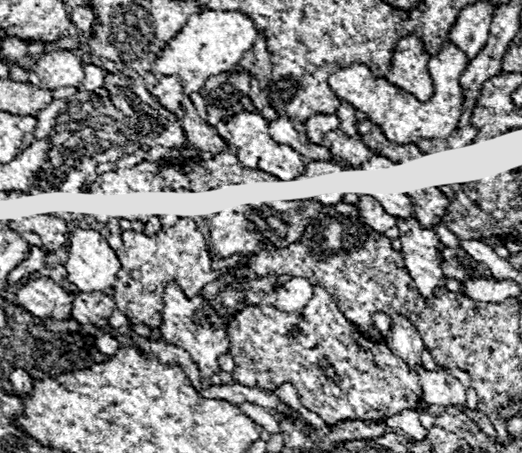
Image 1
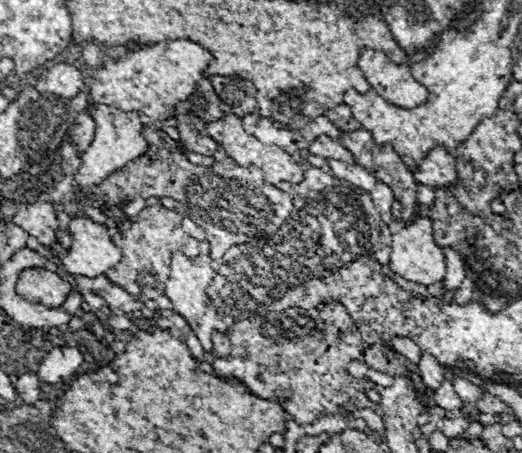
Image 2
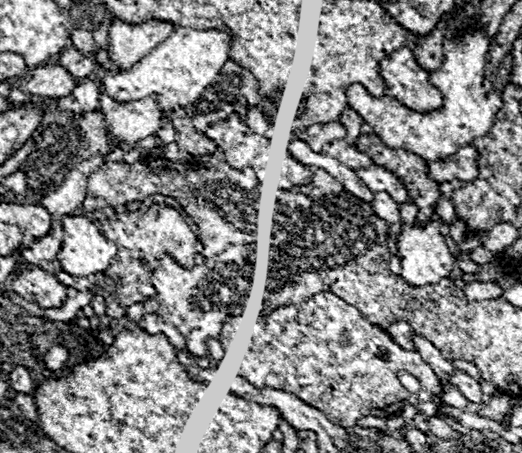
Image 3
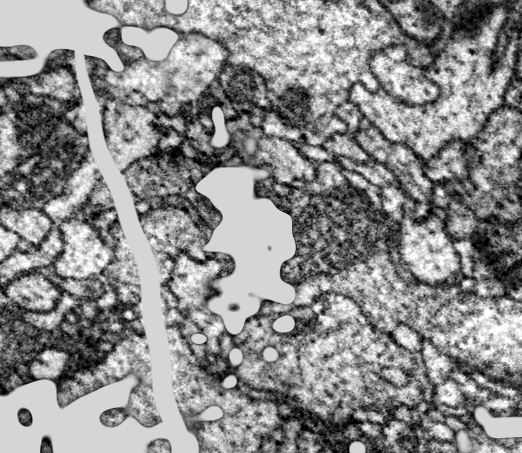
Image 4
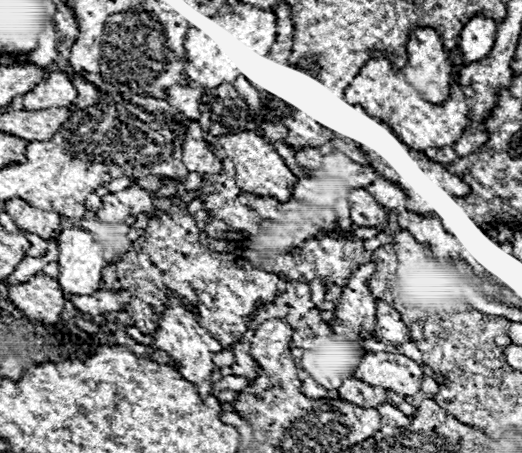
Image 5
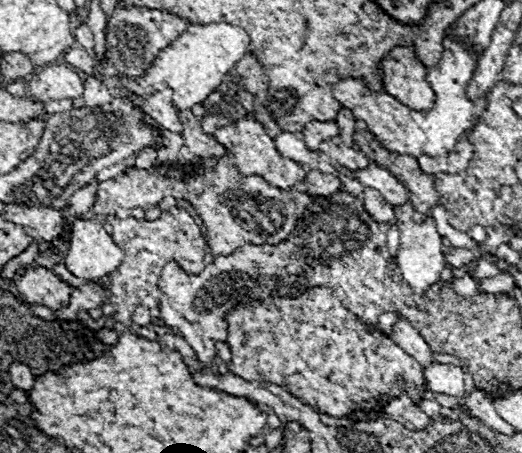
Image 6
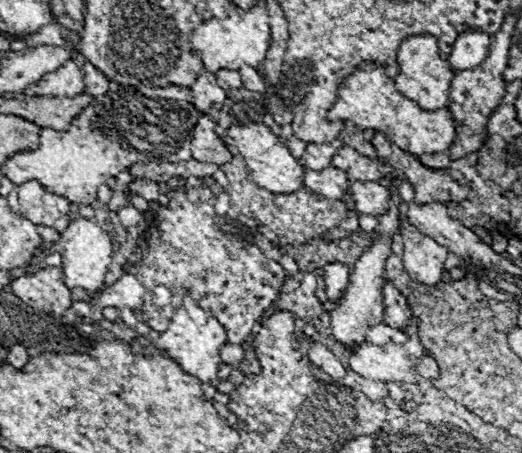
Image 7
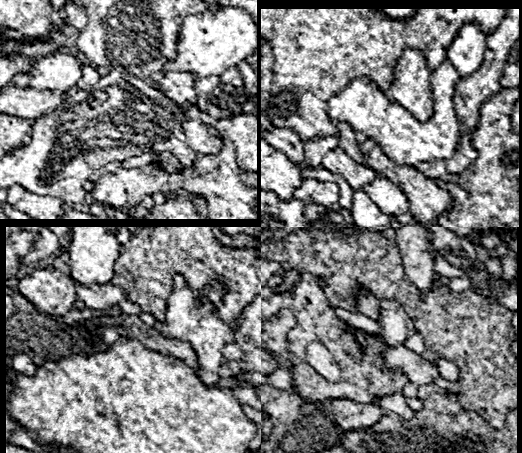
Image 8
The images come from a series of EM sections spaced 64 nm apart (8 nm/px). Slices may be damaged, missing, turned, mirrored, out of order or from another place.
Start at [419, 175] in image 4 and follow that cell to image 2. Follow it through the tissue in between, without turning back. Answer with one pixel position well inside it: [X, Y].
[383, 160]

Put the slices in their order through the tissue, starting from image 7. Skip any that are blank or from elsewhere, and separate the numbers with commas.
7, 5, 8, 1, 6, 3, 4, 2

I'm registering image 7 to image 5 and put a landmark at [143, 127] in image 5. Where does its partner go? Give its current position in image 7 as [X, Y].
[151, 117]

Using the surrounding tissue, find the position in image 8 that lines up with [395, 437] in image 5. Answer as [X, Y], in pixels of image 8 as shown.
[398, 428]

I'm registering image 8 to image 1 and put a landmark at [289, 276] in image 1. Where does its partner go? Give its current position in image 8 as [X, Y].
[283, 267]

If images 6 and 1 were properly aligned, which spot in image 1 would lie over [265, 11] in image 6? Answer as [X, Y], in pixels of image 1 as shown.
[263, 1]

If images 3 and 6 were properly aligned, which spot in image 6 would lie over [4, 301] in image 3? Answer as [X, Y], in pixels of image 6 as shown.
[7, 302]

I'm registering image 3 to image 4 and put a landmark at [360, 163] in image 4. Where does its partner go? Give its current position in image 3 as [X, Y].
[356, 168]

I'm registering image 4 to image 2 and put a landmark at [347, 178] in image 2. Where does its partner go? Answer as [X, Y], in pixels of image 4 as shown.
[358, 175]

